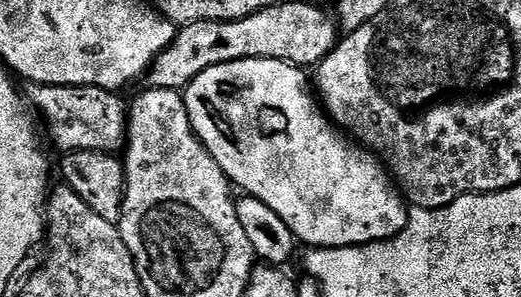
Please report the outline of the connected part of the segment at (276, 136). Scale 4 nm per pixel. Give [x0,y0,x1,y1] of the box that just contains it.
[183,59,410,249]

